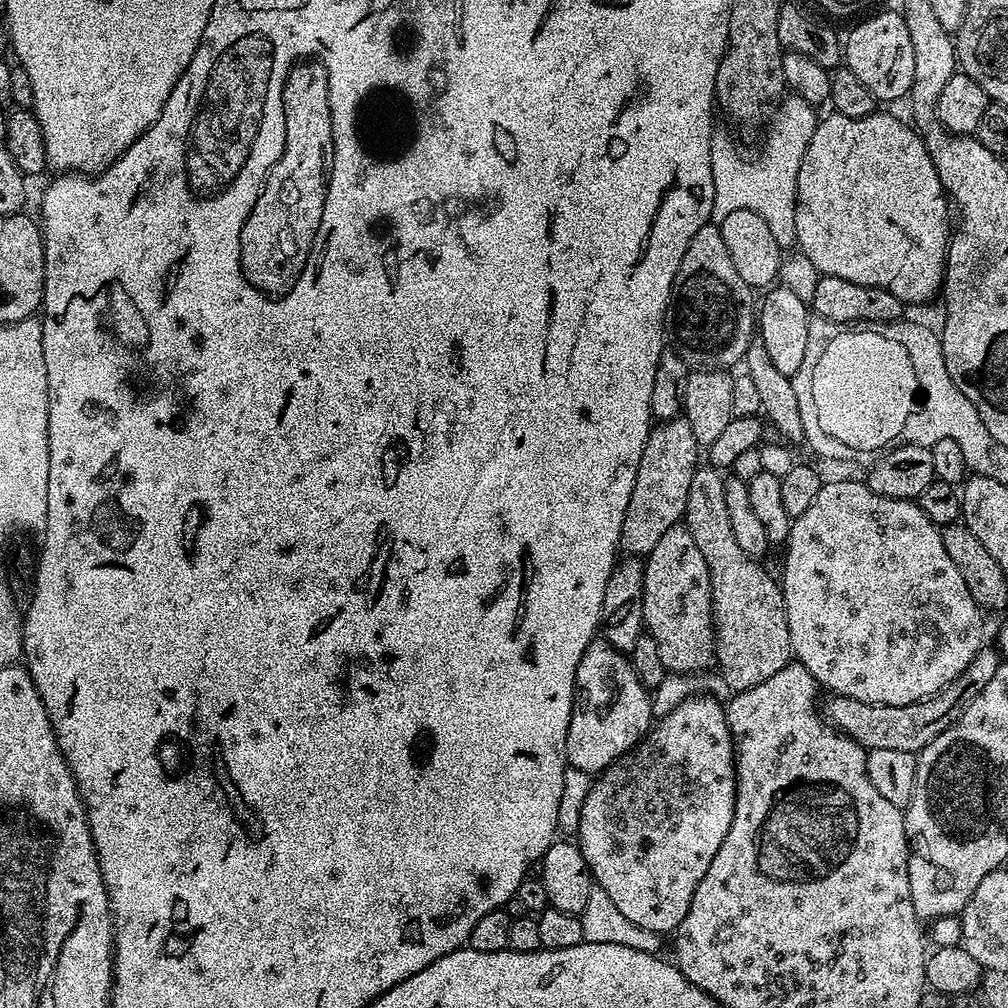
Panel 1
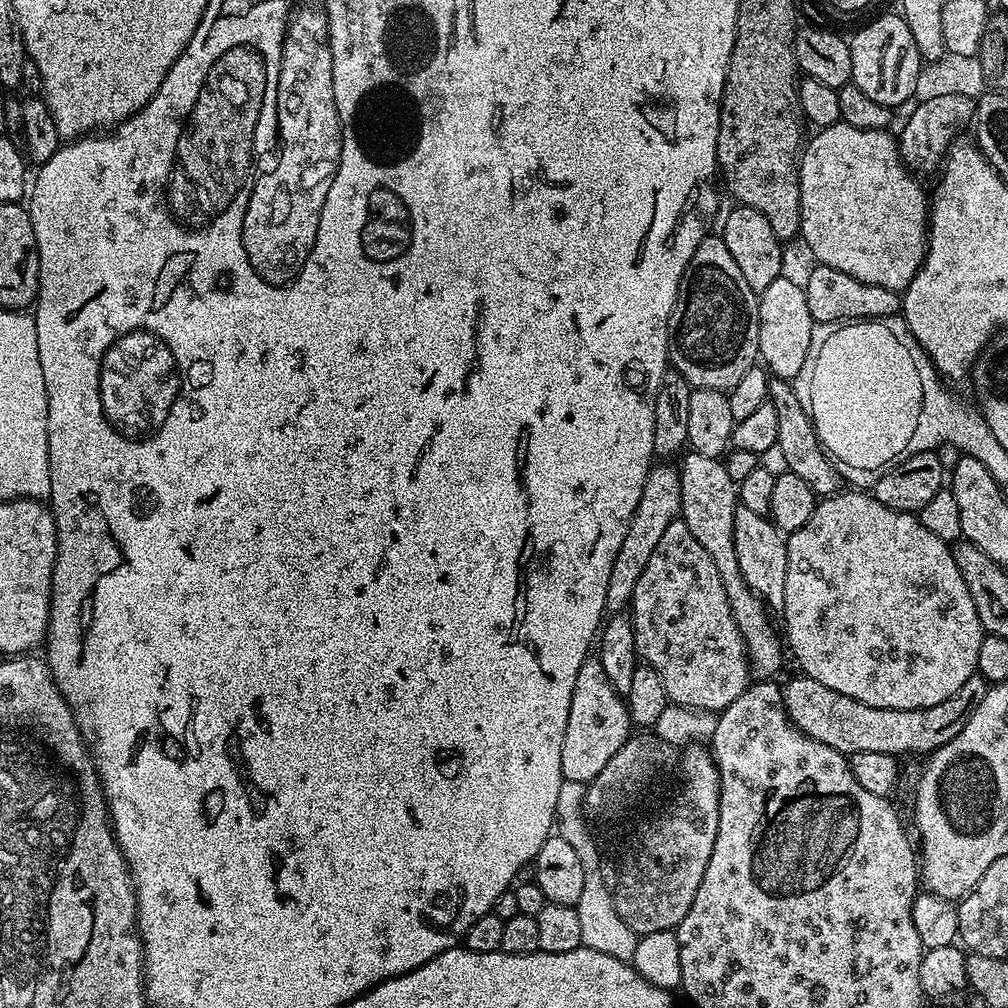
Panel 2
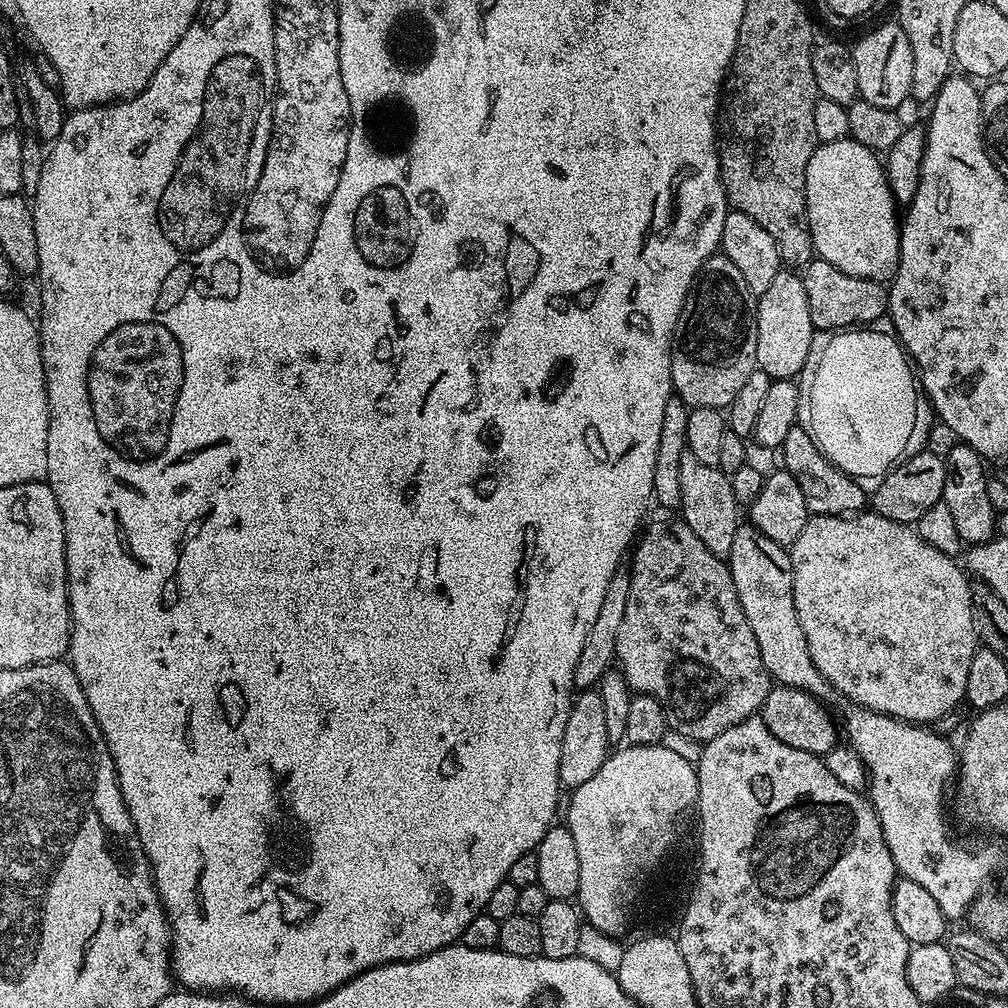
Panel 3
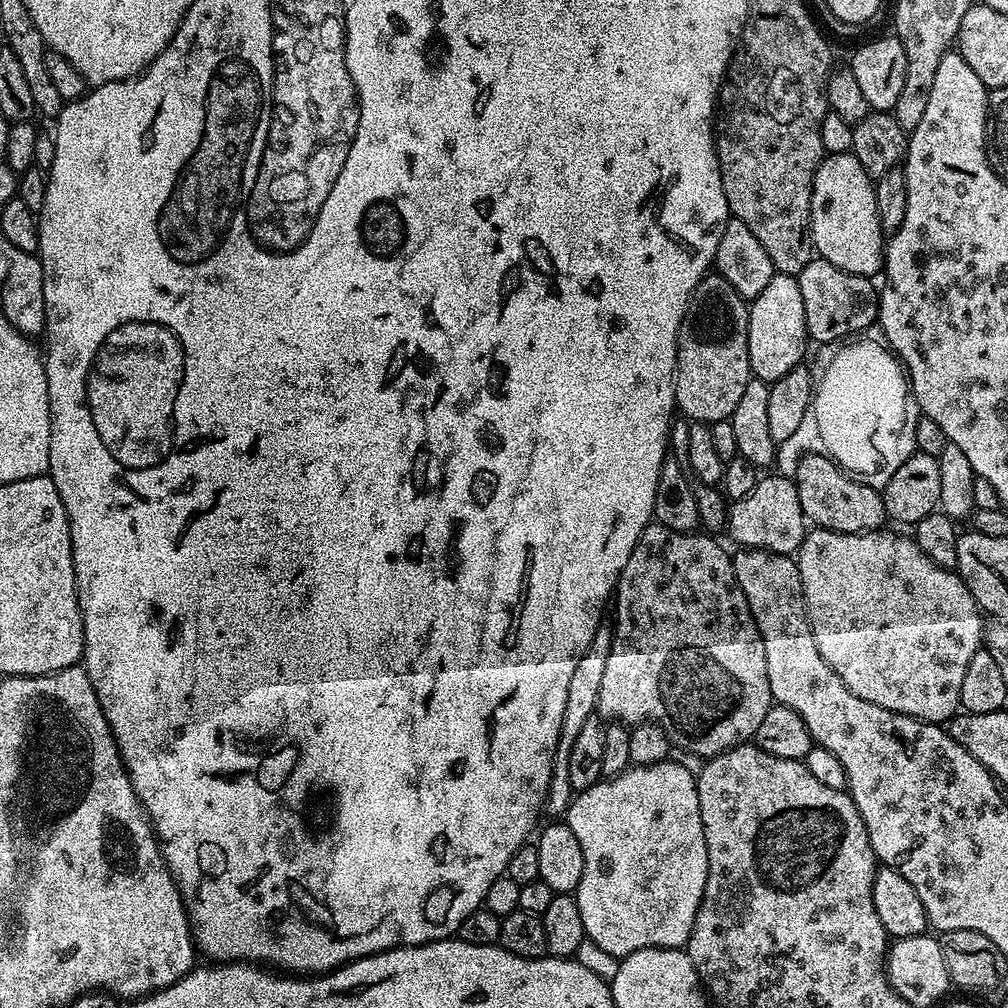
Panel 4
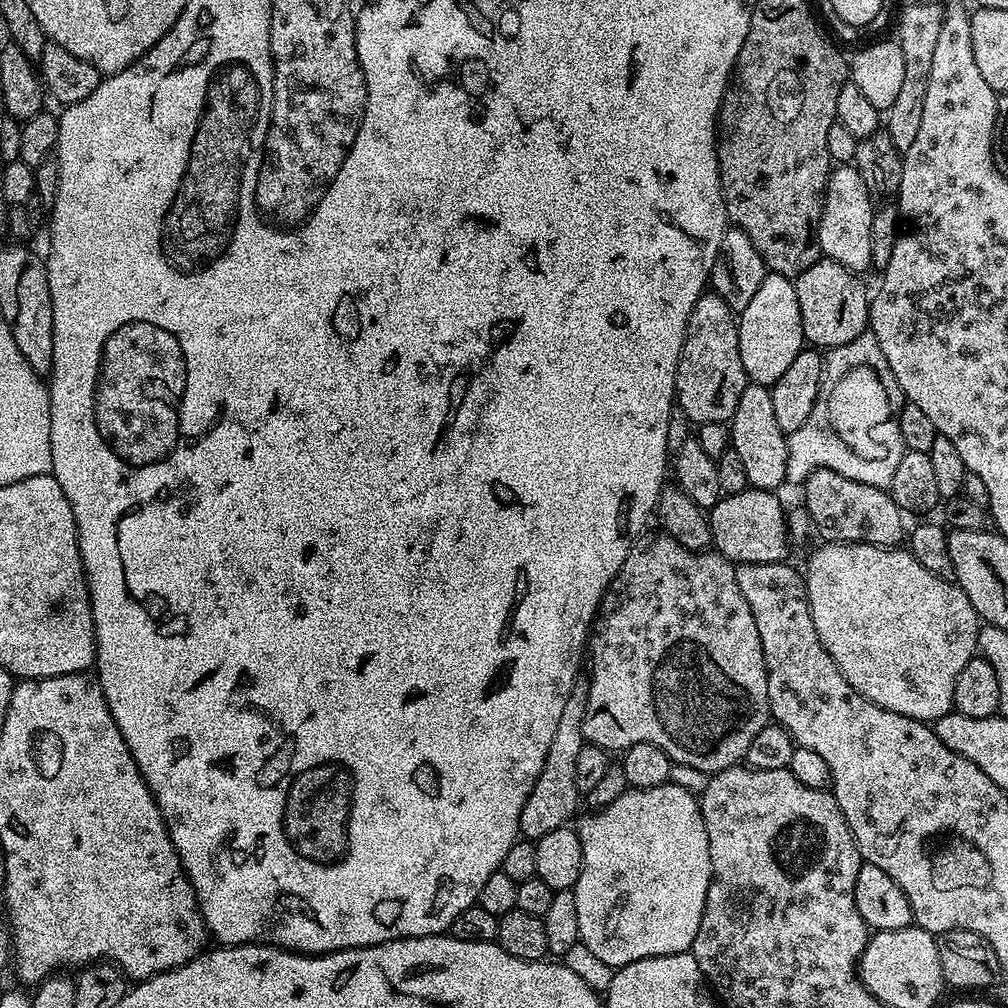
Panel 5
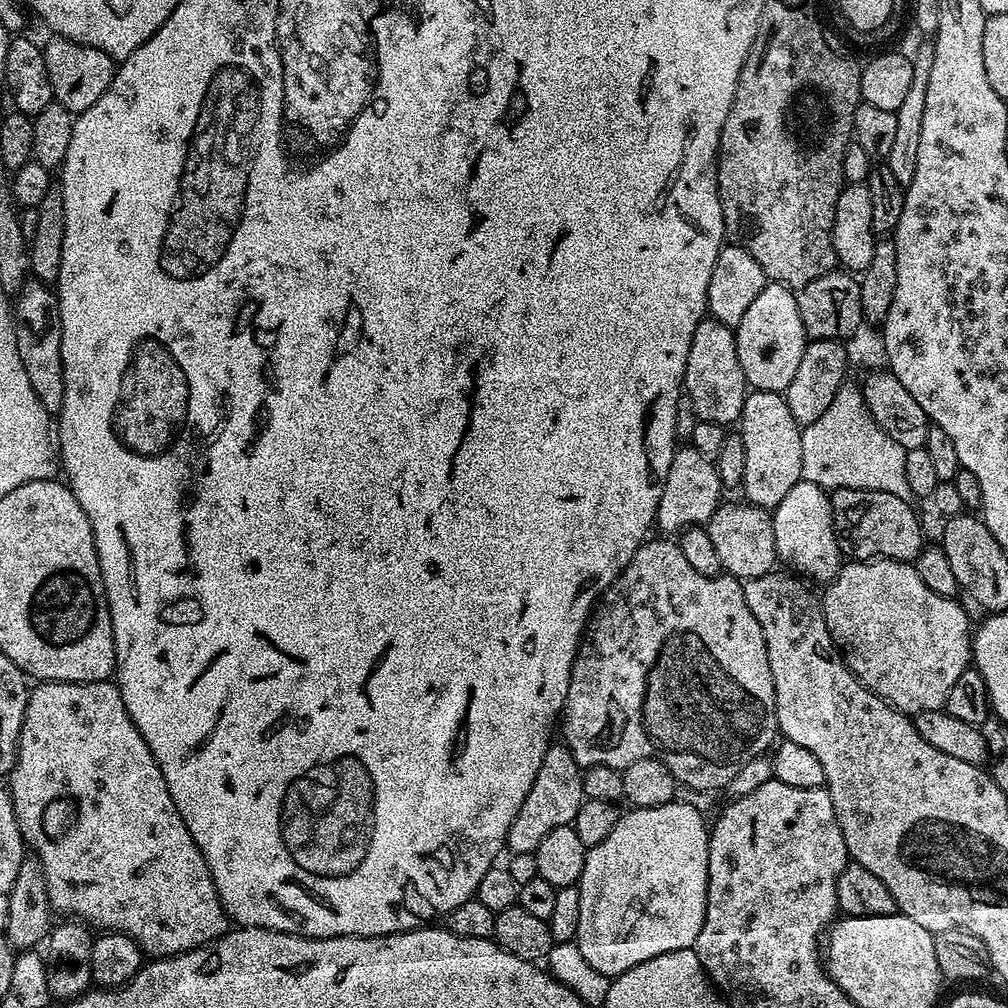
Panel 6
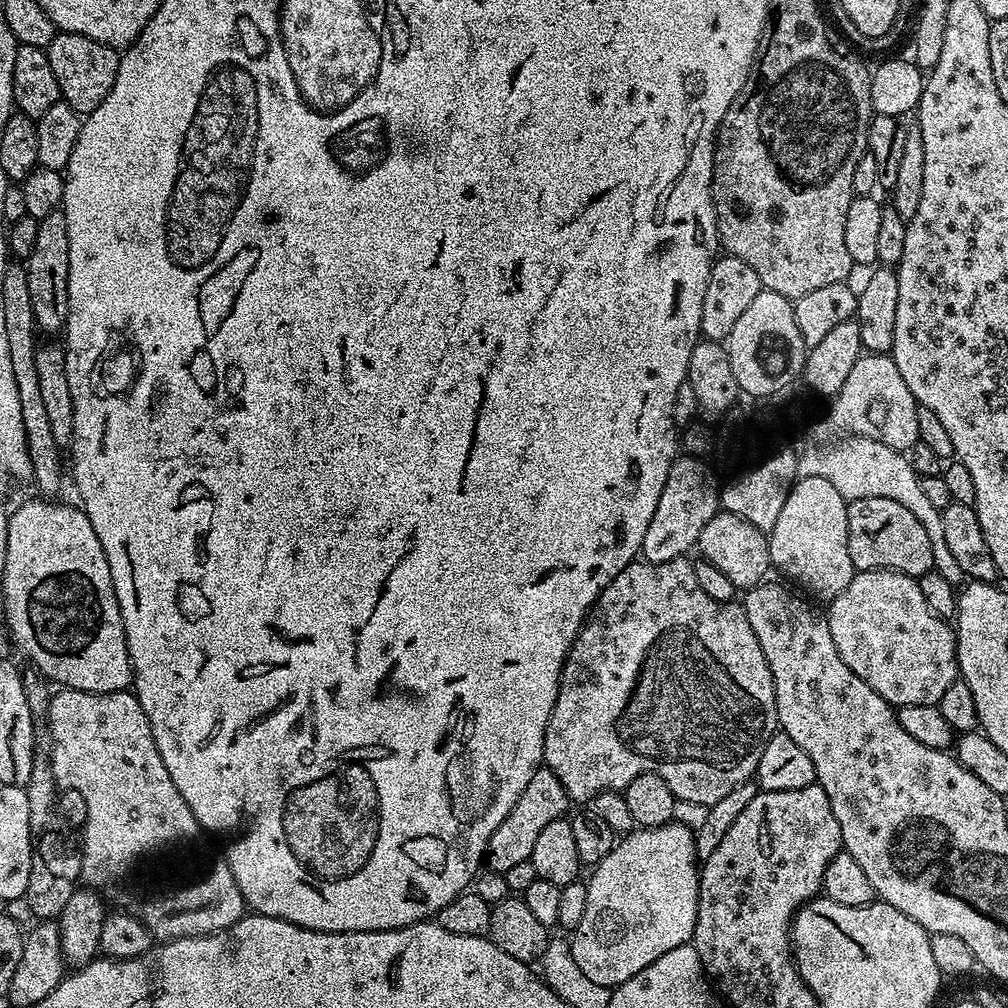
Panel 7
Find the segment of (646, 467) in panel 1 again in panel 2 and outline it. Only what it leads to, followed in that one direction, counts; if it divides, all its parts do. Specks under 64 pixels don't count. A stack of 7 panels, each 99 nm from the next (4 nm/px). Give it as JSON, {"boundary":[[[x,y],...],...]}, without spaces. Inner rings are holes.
{"boundary":[[[654,466],[650,469],[642,486],[642,498],[638,498],[638,510],[634,510],[626,538],[622,538],[622,546],[618,549],[618,558],[614,558],[614,566],[610,570],[610,582],[606,582],[604,607],[609,613],[623,613],[631,605],[634,586],[638,586],[638,578],[642,578],[642,570],[646,570],[646,562],[650,562],[654,546],[658,546],[666,526],[680,519],[681,506],[682,486],[679,471],[675,467]]]}

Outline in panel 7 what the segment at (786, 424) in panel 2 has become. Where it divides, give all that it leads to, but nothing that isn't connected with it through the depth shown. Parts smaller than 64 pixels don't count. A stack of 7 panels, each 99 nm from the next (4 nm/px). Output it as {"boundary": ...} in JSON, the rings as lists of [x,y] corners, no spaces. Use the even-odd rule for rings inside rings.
{"boundary":[[[858,498],[847,501],[849,552],[856,572],[873,572],[881,568],[919,578],[933,571],[934,550],[922,522],[891,498]]]}

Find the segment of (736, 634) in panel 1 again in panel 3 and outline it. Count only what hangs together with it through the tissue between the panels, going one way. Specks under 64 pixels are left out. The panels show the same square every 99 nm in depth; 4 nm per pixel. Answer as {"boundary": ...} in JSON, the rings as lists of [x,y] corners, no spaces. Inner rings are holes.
{"boundary":[[[687,450],[682,454],[681,459],[681,485],[682,502],[678,509],[684,524],[698,534],[702,546],[710,550],[710,554],[726,558],[730,554],[730,545],[734,542],[734,530],[736,525],[741,523],[741,505],[737,504],[734,498],[734,490],[729,473],[714,466],[705,466],[694,458]]]}

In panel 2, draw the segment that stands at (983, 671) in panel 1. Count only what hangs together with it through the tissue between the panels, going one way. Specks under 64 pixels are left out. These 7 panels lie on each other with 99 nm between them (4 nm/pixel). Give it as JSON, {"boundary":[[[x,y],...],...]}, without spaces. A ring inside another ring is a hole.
{"boundary":[[[977,674],[967,679],[958,693],[952,694],[944,703],[918,710],[890,710],[870,707],[857,699],[847,697],[846,694],[839,694],[808,676],[797,677],[788,684],[785,683],[782,688],[788,719],[808,737],[847,756],[867,751],[895,756],[924,756],[934,753],[962,730],[962,726],[988,689],[987,681]]]}

